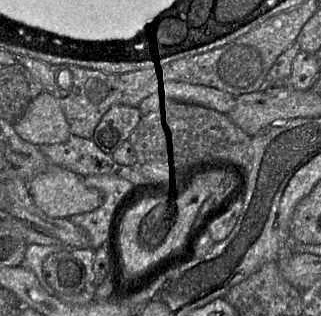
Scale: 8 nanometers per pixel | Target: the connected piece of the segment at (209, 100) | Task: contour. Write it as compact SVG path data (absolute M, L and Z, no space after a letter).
M178 82L163 85L156 91L176 101L204 106L223 114L228 114L236 104L236 96L205 85Z

